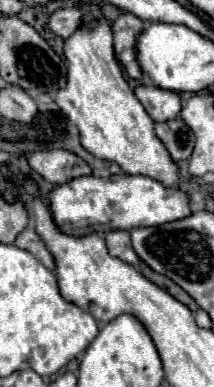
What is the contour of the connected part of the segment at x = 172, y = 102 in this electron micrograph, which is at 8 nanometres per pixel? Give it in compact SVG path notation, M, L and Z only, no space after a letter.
M136 87L136 97L152 117L152 121L174 119L182 111L182 99L174 91L164 91L160 87Z

